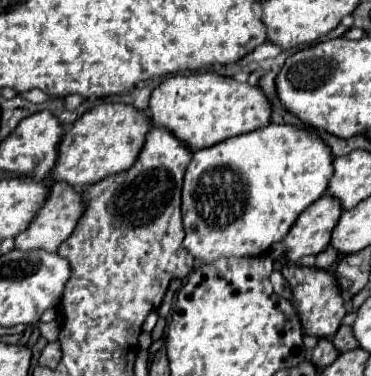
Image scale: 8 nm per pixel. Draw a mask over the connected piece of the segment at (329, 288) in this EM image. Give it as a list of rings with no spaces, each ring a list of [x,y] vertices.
[[[285,265],[281,269],[285,281],[289,283],[291,289],[291,303],[297,309],[297,315],[303,323],[303,331],[305,335],[313,335],[313,337],[323,337],[323,339],[331,339],[335,335],[335,331],[341,325],[343,315],[347,313],[343,307],[343,297],[341,291],[337,287],[337,283],[333,281],[335,277],[325,273],[323,269],[313,269],[313,267],[299,267],[299,265]]]

